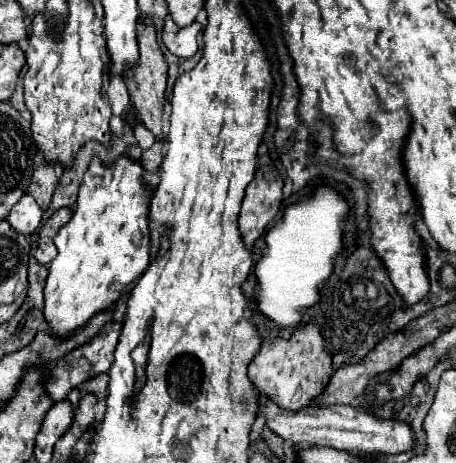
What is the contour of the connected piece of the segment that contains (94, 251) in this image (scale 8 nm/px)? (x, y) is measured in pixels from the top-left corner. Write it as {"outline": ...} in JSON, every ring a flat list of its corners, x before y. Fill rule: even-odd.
{"outline":[[123,156,113,166,105,166,99,158,93,158,89,164,89,170,83,176,79,196,77,196,77,208,71,216,71,220,57,232,55,246,57,246,57,258,49,264,49,276,43,288,45,306,43,316,47,322,47,330,51,336,65,340,73,336,77,330,81,330,95,314,109,310,121,296,121,290,135,282,151,264,151,230,149,230,149,202,151,192,141,184,143,166,139,162,133,162,131,158],[135,232,141,232,141,244,133,246,131,236]]}

